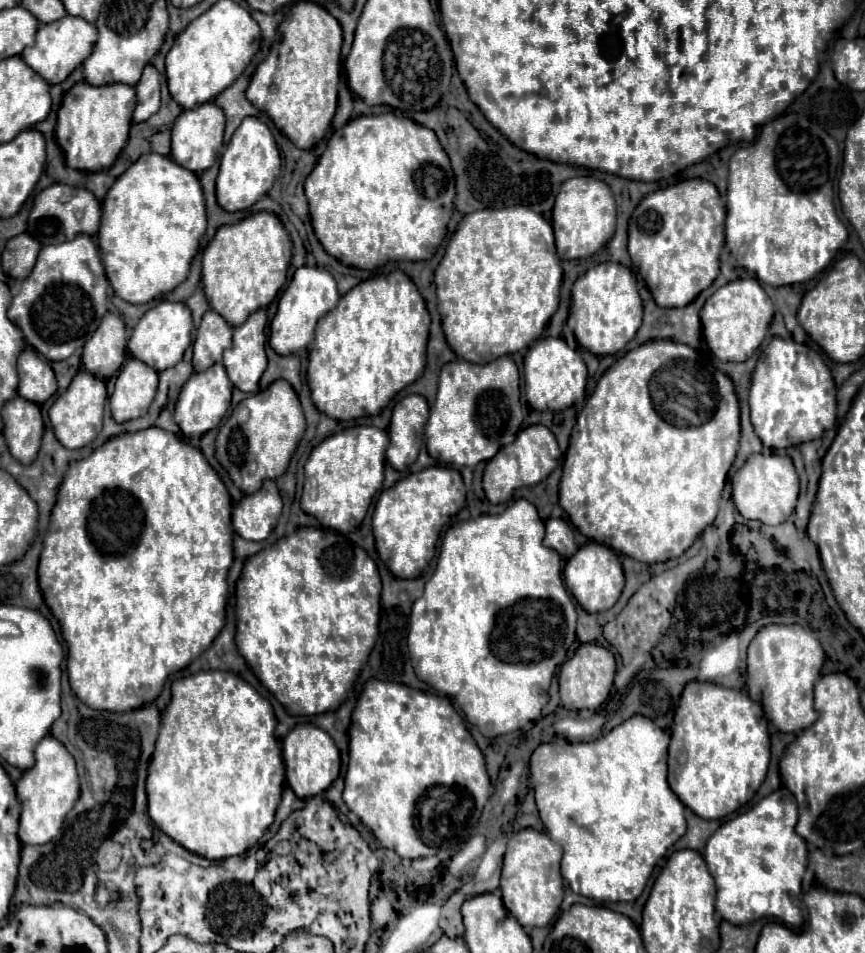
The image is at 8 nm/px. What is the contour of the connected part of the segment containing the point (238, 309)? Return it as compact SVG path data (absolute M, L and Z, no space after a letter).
M267 211L253 213L235 225L219 227L213 241L207 245L203 253L203 277L201 277L205 297L211 309L223 315L223 319L231 327L239 327L253 311L265 309L277 297L279 289L287 281L289 263L291 263L291 237L281 225L281 221L273 213L267 213Z

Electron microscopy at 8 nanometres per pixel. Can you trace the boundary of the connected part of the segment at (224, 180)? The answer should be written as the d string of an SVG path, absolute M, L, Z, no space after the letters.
M247 117L241 121L233 133L217 175L217 203L225 211L241 211L255 205L273 187L281 171L281 155L269 127L257 117Z

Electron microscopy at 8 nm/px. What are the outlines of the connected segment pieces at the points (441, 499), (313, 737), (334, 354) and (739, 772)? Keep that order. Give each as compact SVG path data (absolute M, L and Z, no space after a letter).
M427 467L419 473L413 473L409 477L399 479L393 487L385 489L375 505L375 513L373 513L373 535L375 535L375 547L377 553L381 557L381 561L389 567L389 571L399 577L399 579L413 579L419 577L421 571L429 565L429 561L435 555L437 549L437 541L439 535L443 531L443 527L449 523L449 519L463 509L465 505L465 485L463 479L459 475L457 469L453 467Z
M311 723L295 725L289 731L289 735L283 739L283 759L285 759L287 783L301 799L309 799L315 797L317 793L323 793L337 779L341 767L339 749L335 747L335 741L323 729Z
M403 271L377 275L355 285L339 299L333 311L319 319L315 329L315 341L309 353L307 367L307 383L315 407L337 421L377 415L401 389L405 389L423 373L429 323L431 317L425 301L415 283Z
M689 681L683 689L681 703L675 711L669 745L669 785L675 795L695 815L703 819L723 819L747 803L761 787L769 765L769 725L763 707L753 703L741 689L727 689L715 683Z

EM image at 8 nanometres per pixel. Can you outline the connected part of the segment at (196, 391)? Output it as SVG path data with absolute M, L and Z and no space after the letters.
M215 363L203 373L193 373L189 381L183 385L175 405L175 421L181 427L183 435L201 437L203 433L215 429L221 423L229 405L231 405L231 381L227 377L225 367L221 363Z

